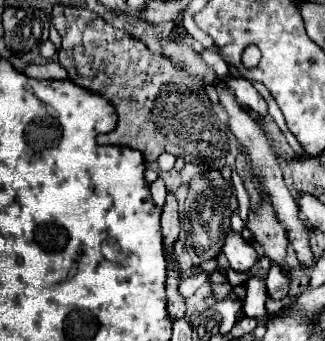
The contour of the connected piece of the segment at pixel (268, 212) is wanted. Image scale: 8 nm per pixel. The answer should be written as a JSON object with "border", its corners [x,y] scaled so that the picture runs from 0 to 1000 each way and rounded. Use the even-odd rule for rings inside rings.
{"border":[[[812,587],[806,616],[794,628],[763,628],[757,669],[782,686],[782,704],[812,727],[812,751],[831,757],[831,768],[855,774],[862,792],[886,809],[892,780],[880,768],[880,721],[886,704],[874,692],[874,669],[862,669],[862,651],[849,633],[837,633],[837,604]]]}

